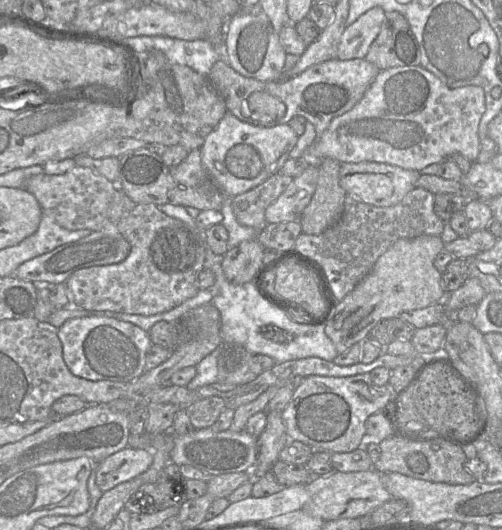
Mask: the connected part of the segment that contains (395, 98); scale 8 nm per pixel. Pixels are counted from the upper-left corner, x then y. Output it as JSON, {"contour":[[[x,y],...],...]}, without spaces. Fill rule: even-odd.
{"contour":[[[399,66],[392,67],[379,72],[362,99],[348,112],[335,117],[324,133],[316,138],[313,144],[301,156],[307,158],[309,163],[317,163],[325,158],[332,158],[340,163],[378,162],[396,165],[404,169],[421,171],[431,164],[441,163],[453,154],[461,154],[474,163],[480,153],[480,138],[478,127],[480,120],[486,110],[485,92],[479,86],[465,86],[456,89],[448,88],[437,76],[422,66]]]}

